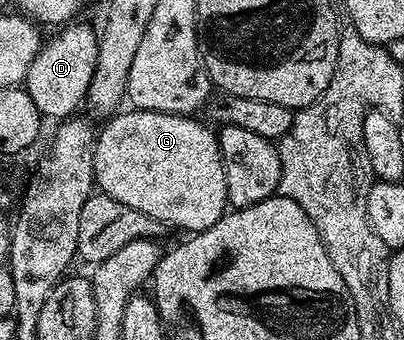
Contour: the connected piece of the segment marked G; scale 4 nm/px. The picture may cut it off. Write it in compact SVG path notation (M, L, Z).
M127 111L113 115L105 123L109 124L99 129L94 150L95 187L110 198L160 220L165 226L173 224L181 228L184 234L195 234L214 226L214 222L221 220L229 207L226 170L217 133L207 123L199 124L191 115Z

